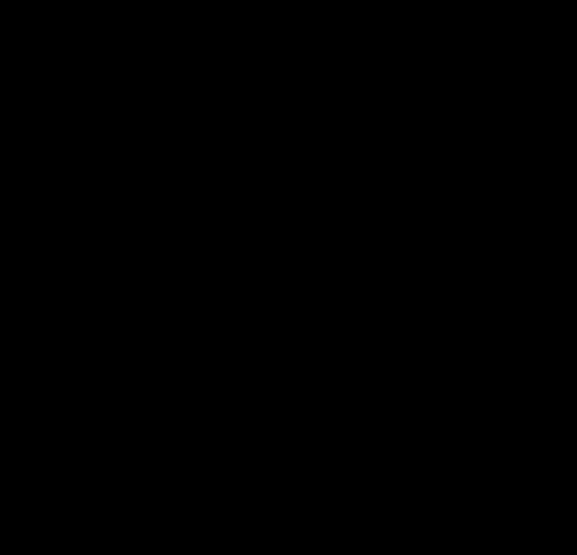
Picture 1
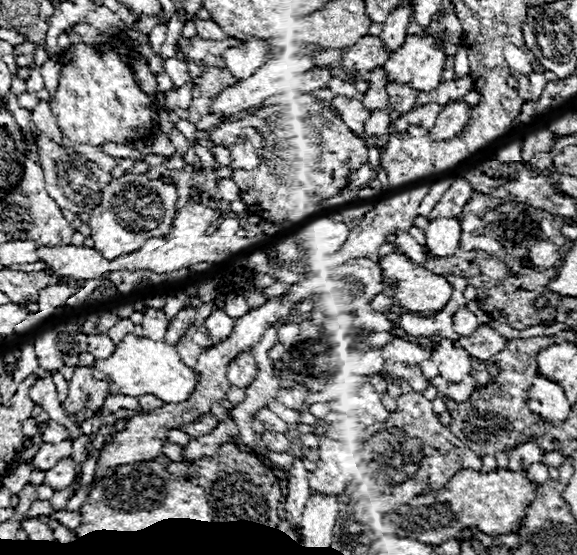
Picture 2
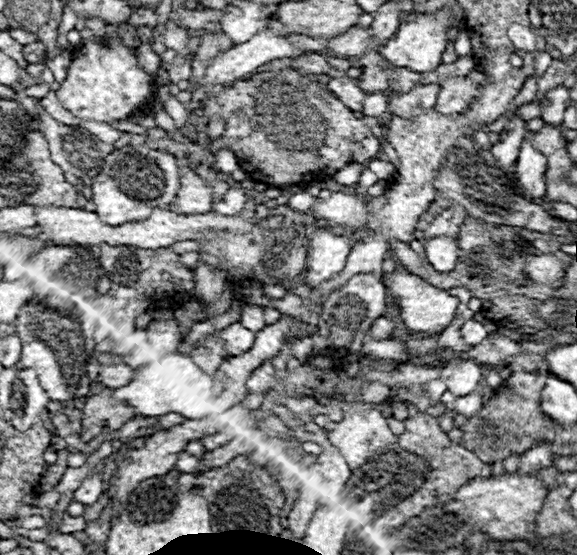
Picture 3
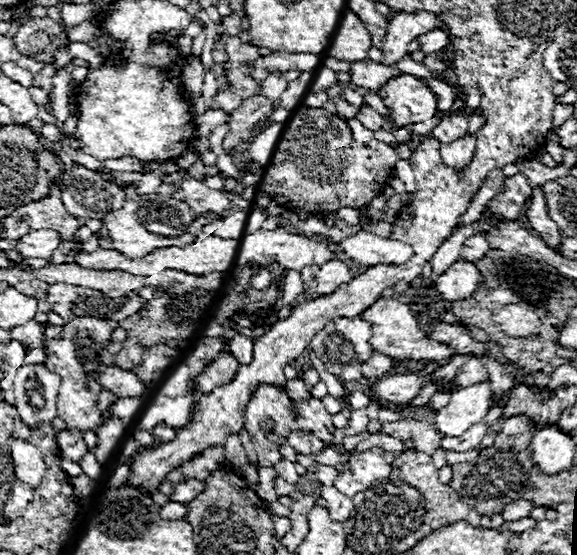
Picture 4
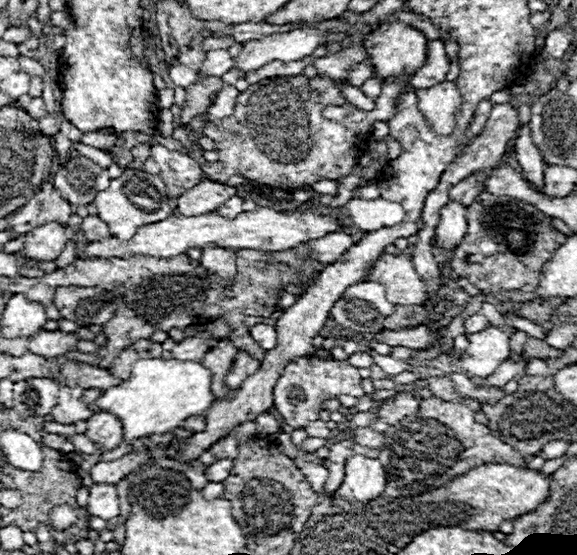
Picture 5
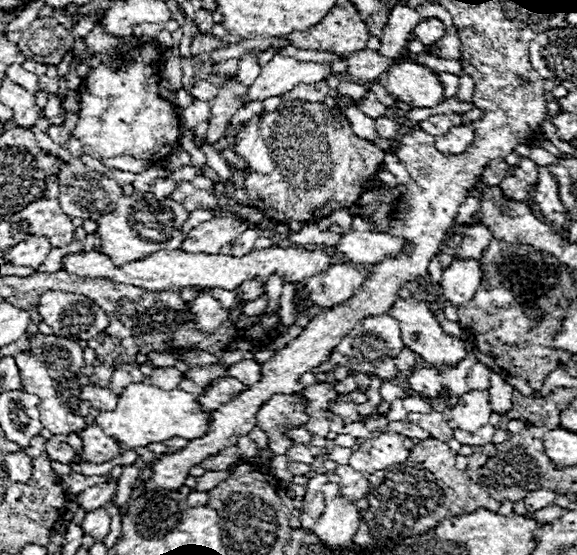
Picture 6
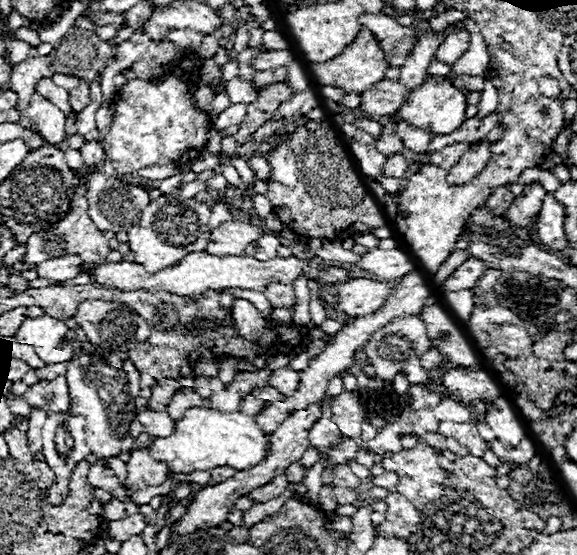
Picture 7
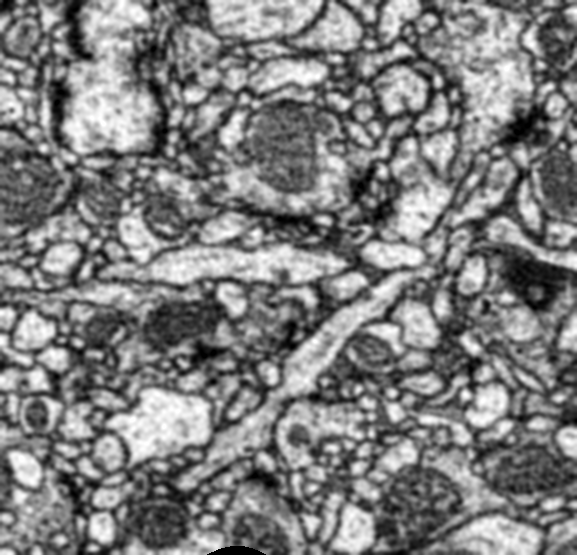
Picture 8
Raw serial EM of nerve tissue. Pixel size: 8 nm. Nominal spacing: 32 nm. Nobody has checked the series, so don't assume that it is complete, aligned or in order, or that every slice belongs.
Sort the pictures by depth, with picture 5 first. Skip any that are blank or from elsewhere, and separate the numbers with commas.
5, 8, 4, 6, 7, 2, 3

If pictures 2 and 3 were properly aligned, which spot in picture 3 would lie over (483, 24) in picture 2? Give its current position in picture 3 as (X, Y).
(486, 7)

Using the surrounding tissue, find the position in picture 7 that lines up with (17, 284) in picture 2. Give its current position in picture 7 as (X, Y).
(53, 299)

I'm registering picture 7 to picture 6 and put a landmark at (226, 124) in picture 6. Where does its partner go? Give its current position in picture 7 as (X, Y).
(260, 130)

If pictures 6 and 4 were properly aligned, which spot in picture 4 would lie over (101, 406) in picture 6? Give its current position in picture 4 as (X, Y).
(127, 395)

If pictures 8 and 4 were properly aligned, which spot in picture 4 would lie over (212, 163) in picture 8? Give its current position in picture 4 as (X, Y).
(245, 174)

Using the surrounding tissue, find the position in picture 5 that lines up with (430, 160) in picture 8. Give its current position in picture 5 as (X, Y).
(429, 114)

